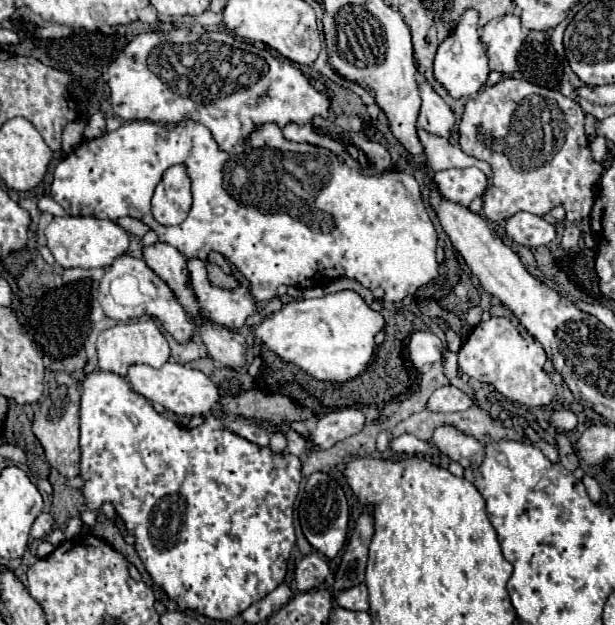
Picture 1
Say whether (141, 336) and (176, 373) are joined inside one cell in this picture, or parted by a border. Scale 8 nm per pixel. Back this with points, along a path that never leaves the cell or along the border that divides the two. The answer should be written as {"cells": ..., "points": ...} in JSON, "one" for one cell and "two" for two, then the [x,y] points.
{"cells":"two","points":[[127,378],[128,370],[131,368],[131,365],[145,364],[150,365],[151,367],[161,368],[168,360],[171,359]]}

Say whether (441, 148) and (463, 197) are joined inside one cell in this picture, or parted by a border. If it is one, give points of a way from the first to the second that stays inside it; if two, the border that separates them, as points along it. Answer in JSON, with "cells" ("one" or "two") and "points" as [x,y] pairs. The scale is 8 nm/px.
{"cells":"two","points":[[433,173],[444,171],[445,169],[478,167],[478,169],[481,169],[481,171],[485,173],[486,177],[488,177],[489,180]]}

